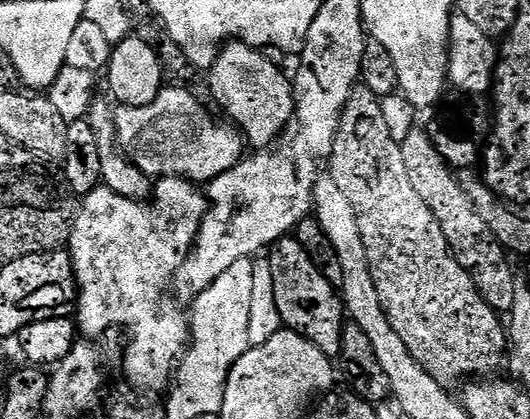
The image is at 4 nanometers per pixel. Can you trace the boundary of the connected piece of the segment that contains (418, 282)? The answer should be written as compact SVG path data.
M357 86L349 94L331 147L331 181L341 194L345 194L349 206L353 206L361 242L365 244L365 254L369 258L373 286L377 288L377 298L393 330L397 330L401 342L405 342L405 350L409 350L409 354L438 384L458 385L468 378L486 377L505 360L509 345L504 321L499 321L500 313L487 305L467 271L455 261L433 212L425 206L417 190L413 190L413 182L409 182L409 174L405 171L405 161L401 159L401 146L393 142L389 134L379 101L380 97L375 96L373 90L362 86Z

